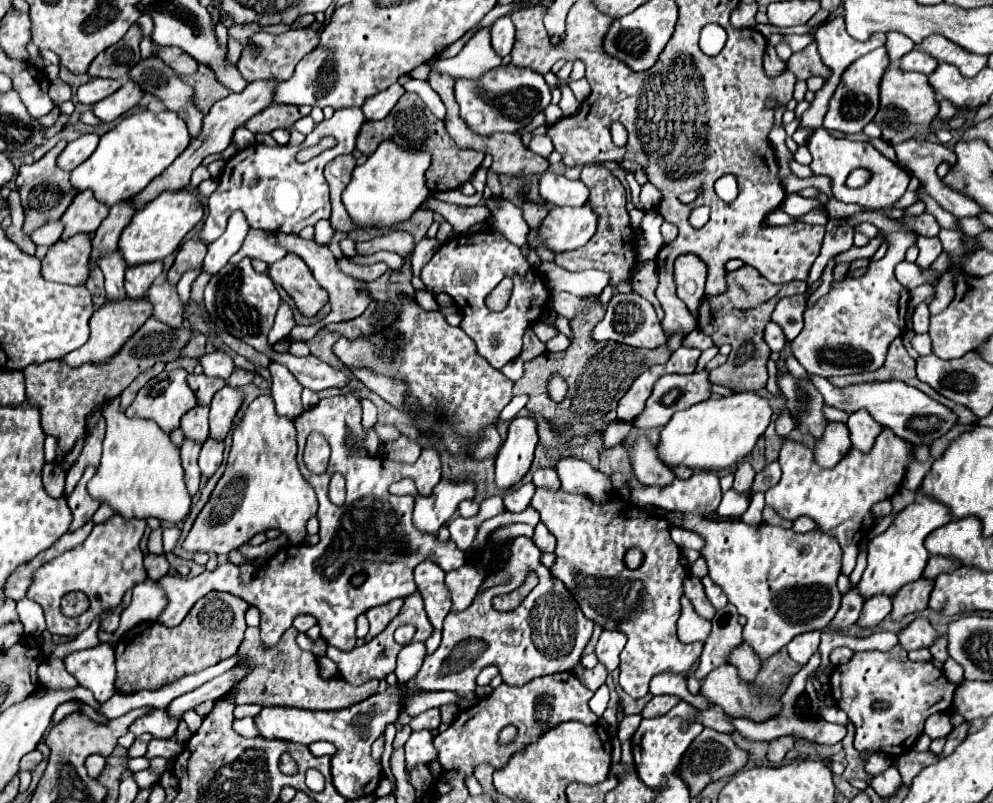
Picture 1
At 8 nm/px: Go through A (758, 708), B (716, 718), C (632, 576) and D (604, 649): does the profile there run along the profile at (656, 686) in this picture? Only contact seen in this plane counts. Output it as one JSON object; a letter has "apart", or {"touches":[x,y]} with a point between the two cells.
{"A":{"touches":[707,698]},"B":{"touches":[705,709]},"C":{"touches":[663,672]},"D":"apart"}

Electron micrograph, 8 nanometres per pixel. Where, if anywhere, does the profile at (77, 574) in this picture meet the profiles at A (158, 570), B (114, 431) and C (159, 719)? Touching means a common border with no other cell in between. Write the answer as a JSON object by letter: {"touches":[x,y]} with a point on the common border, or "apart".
{"A":{"touches":[144,567]},"B":{"touches":[129,519]},"C":"apart"}

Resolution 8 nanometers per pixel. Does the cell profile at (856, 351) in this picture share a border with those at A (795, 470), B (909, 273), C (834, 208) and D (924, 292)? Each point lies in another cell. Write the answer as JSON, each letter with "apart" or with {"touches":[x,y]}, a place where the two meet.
{"A":"apart","B":{"touches":[897,278]},"C":{"touches":[856,213]},"D":{"touches":[908,299]}}

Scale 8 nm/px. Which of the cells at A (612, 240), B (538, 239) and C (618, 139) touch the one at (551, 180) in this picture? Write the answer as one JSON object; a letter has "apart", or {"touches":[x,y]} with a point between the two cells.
{"A":{"touches":[587,189]},"B":{"touches":[568,206]},"C":"apart"}

